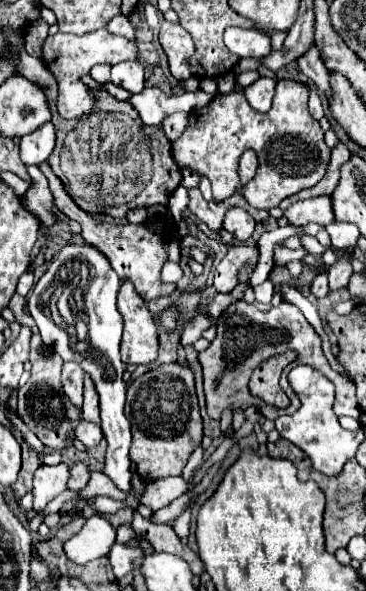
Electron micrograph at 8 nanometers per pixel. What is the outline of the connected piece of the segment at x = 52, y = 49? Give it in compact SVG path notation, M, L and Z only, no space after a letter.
M106 25L80 37L66 33L48 35L42 45L42 63L50 69L50 73L58 81L58 99L56 99L58 113L64 119L78 119L90 115L94 111L96 97L90 93L90 87L82 81L82 77L90 75L90 69L98 63L120 63L126 59L136 59L136 43L110 33Z

